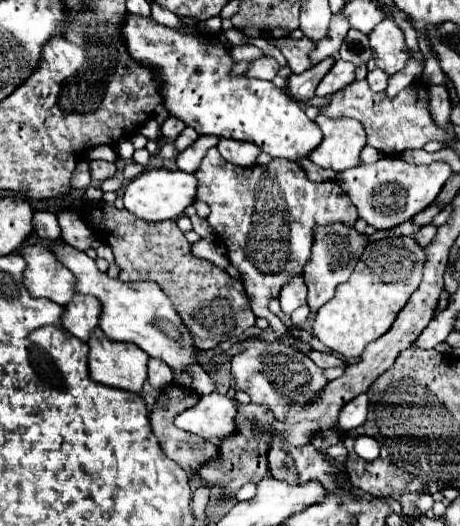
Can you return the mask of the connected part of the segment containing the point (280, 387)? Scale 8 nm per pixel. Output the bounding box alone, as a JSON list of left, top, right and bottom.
[231,338,327,420]

